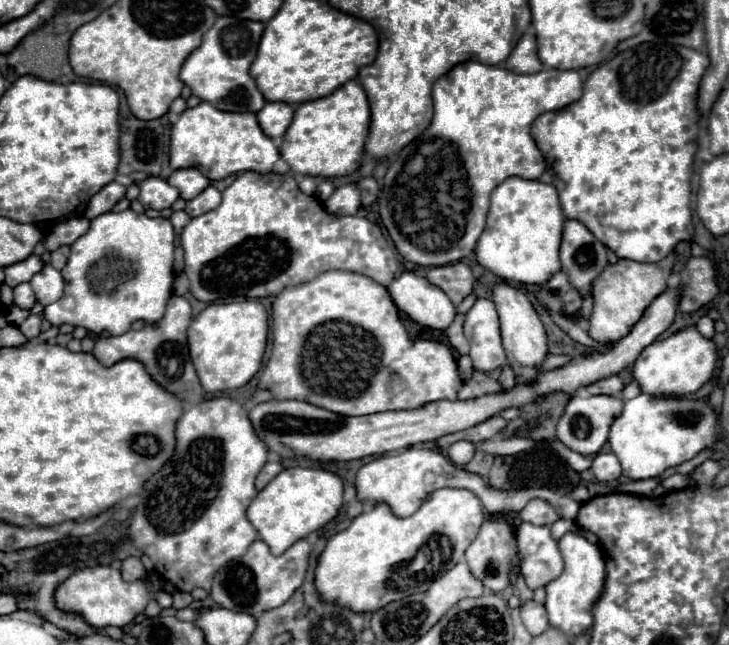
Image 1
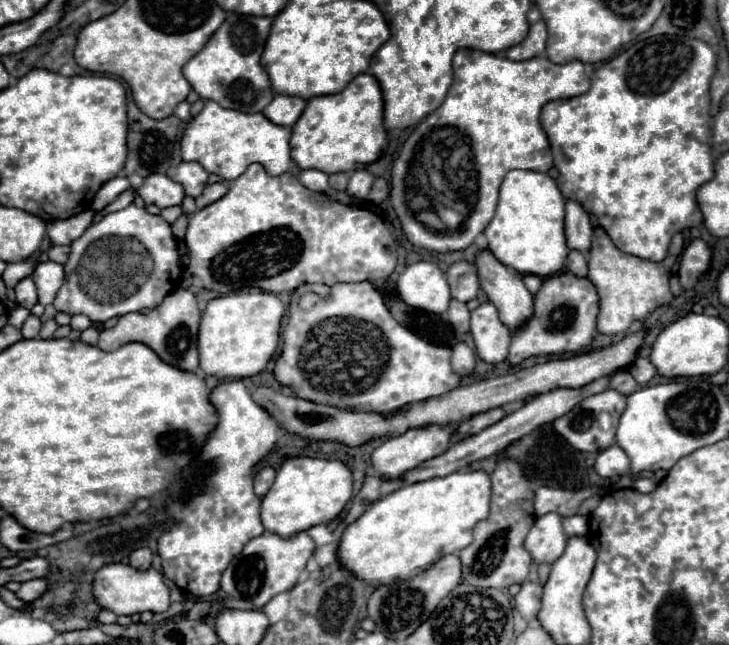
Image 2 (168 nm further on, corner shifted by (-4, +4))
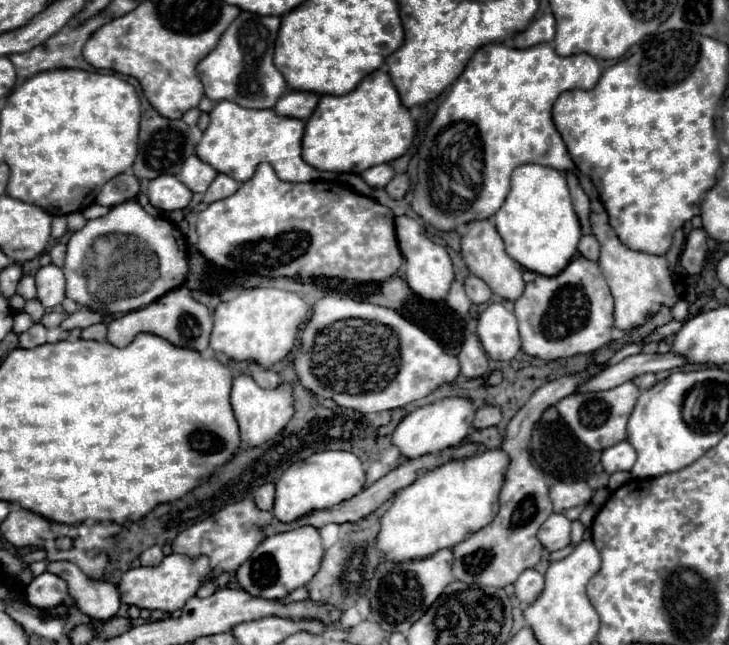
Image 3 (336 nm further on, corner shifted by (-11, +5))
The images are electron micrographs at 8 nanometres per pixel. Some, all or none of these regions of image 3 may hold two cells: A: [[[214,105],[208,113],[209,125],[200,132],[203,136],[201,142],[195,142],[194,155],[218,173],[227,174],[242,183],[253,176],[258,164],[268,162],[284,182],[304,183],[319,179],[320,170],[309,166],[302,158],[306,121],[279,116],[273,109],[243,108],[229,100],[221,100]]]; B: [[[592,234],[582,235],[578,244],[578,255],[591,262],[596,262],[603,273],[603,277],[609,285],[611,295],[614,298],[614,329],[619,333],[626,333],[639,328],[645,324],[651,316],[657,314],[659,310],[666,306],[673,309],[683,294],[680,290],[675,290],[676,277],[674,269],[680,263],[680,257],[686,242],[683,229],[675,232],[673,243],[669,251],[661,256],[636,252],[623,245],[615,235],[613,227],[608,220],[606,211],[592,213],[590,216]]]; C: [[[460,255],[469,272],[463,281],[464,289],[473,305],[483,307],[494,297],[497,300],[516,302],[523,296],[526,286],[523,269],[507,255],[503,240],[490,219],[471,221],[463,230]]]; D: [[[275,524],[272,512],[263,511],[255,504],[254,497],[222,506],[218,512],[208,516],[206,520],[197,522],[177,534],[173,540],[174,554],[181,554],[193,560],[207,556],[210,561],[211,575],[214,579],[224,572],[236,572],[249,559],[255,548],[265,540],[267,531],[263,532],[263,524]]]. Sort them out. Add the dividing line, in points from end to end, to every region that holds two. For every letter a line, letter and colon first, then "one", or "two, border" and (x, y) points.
A: one
B: two, border (591, 234), (598, 242), (598, 262)
C: two, border (469, 274), (473, 273), (476, 275), (490, 289), (493, 297)
D: one

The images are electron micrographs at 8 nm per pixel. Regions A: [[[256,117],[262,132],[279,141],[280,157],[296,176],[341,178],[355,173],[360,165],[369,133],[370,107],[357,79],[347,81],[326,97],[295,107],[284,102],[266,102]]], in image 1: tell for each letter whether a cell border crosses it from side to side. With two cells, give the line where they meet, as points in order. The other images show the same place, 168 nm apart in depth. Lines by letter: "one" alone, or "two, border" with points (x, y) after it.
A: two, border (294, 107), (289, 125), (279, 141)

